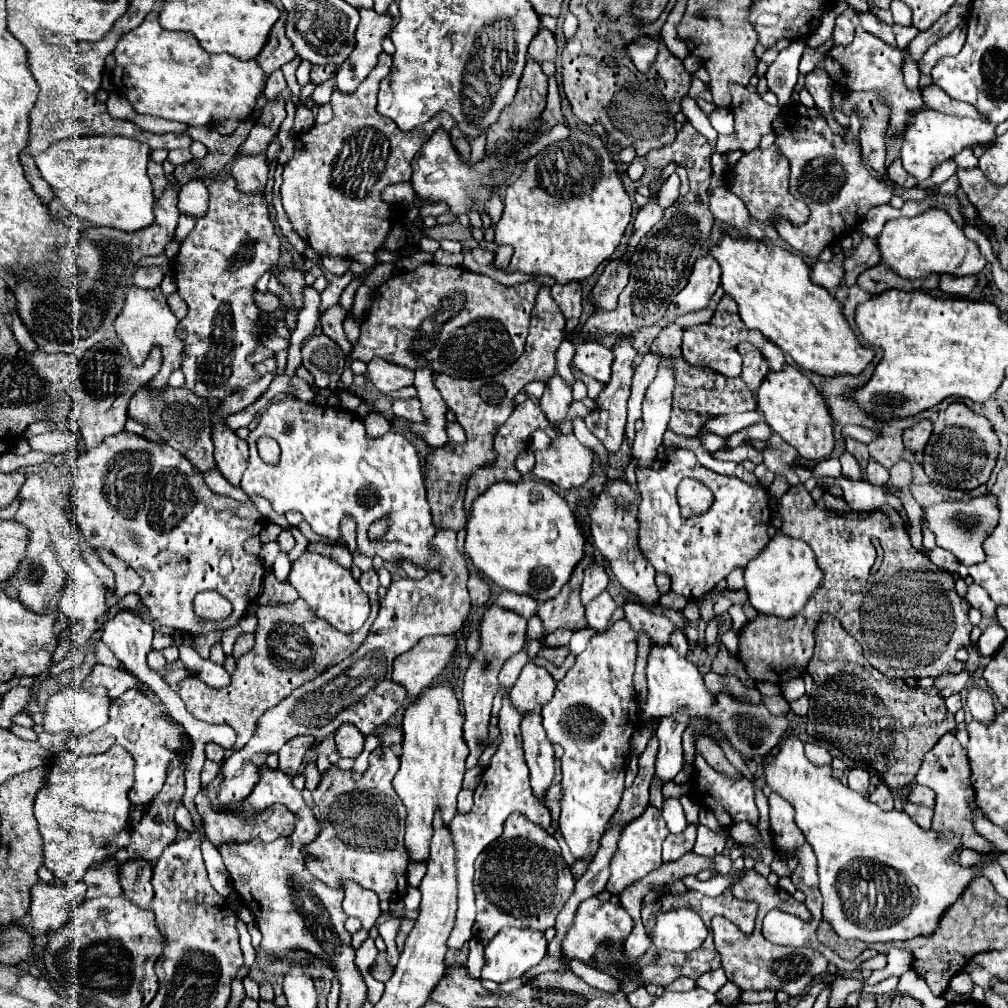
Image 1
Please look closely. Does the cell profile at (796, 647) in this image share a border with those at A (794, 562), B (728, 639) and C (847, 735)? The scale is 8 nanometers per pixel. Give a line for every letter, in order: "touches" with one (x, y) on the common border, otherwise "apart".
A: touches (779, 617)
B: touches (738, 644)
C: touches (819, 623)

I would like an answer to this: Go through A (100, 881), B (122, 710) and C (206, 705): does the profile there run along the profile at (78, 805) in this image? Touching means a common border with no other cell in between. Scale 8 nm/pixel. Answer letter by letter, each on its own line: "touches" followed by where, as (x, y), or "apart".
A: touches (94, 863)
B: touches (133, 766)
C: apart

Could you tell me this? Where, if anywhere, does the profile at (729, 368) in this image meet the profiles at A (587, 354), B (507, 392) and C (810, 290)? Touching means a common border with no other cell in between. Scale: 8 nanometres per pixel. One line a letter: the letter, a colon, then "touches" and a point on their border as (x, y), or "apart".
A: apart
B: apart
C: touches (754, 328)

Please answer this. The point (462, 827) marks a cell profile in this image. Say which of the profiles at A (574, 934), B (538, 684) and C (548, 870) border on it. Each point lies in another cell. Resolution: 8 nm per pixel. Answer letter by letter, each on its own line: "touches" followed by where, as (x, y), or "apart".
A: apart
B: touches (513, 687)
C: touches (484, 849)

